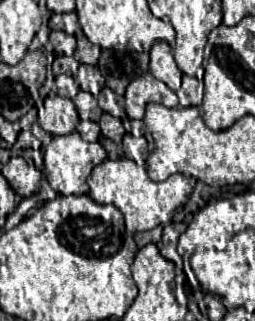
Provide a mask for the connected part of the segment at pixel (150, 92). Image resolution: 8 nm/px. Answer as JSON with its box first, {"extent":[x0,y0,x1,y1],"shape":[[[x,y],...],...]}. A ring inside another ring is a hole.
{"extent":[124,72,178,120],"shape":[[[144,72],[130,82],[124,98],[126,98],[128,118],[136,118],[136,120],[144,118],[144,108],[150,102],[164,104],[166,108],[178,106],[176,92],[172,92],[164,82],[158,82],[150,72]]]}

